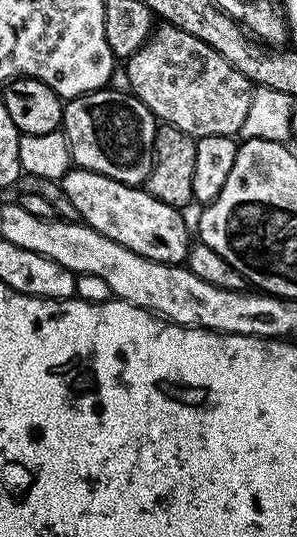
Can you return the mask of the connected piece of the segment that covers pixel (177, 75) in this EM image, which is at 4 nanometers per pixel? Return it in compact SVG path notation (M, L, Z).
M161 22L148 40L127 56L126 63L131 94L137 95L161 124L182 129L182 133L195 140L219 135L239 136L242 121L246 121L246 113L250 113L254 84L238 73L218 49L210 49L206 41Z

